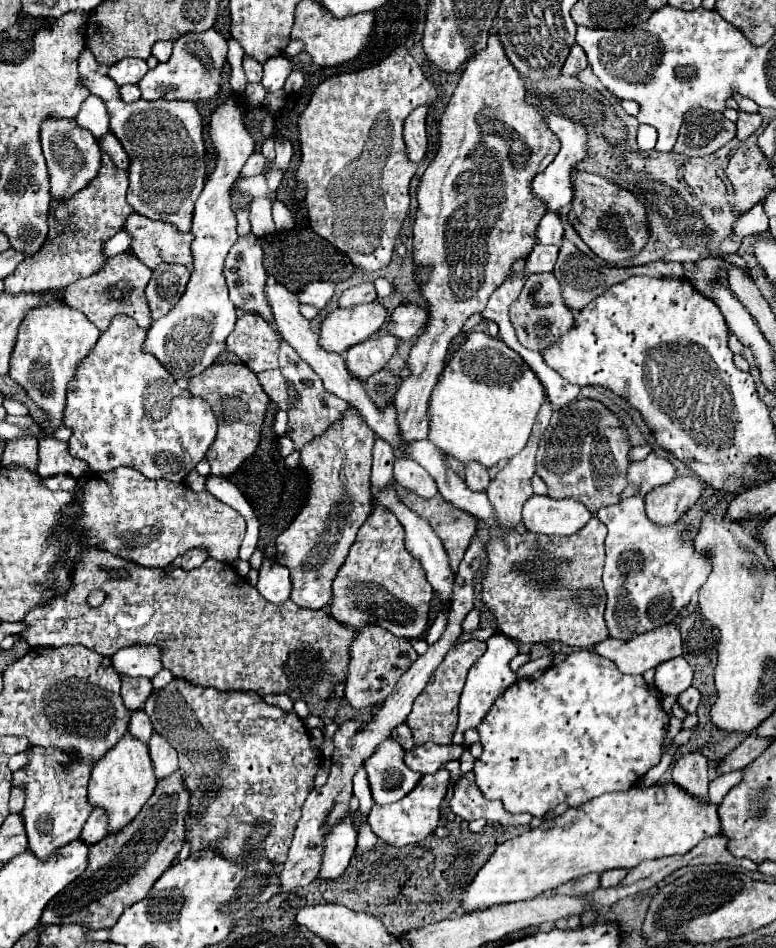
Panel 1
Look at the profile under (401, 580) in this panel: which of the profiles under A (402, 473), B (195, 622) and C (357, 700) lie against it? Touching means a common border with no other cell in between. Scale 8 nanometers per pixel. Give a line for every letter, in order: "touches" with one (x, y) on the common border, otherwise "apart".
A: apart
B: touches (339, 621)
C: touches (384, 629)

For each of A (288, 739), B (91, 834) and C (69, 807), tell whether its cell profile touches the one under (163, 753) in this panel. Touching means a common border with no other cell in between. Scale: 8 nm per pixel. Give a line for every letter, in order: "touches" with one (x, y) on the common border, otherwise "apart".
A: touches (171, 746)
B: apart
C: apart

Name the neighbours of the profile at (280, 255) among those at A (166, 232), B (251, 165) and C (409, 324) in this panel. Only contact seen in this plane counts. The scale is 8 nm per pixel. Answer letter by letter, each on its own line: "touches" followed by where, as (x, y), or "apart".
A: apart
B: apart
C: apart

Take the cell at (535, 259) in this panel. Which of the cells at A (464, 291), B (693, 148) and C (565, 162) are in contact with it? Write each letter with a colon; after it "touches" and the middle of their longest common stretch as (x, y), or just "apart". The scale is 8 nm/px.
A: touches (532, 250)
B: apart
C: apart

